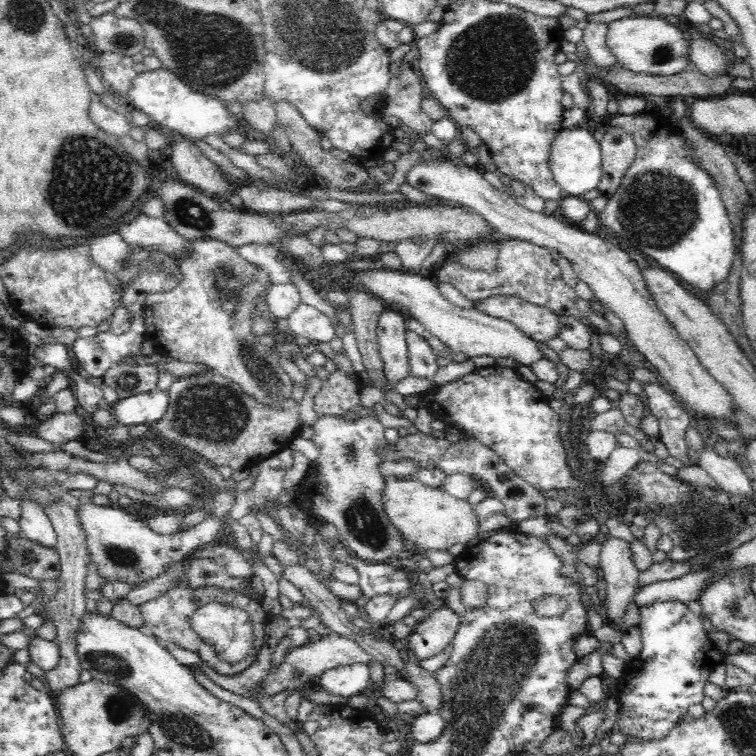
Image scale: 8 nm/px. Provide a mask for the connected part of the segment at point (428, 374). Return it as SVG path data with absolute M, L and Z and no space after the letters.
M406 328L406 342L409 356L409 374L418 378L433 378L438 372L438 363L432 347L424 337L416 331Z

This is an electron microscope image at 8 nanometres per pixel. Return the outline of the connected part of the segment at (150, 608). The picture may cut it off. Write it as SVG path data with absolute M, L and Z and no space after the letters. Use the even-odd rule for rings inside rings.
M186 575L179 576L171 587L156 598L150 599L148 602L141 604L139 609L142 612L142 619L145 623L145 630L151 633L161 643L167 644L170 641L178 644L178 646L184 648L184 650L190 650L190 652L196 652L200 656L202 661L206 661L210 668L213 668L220 676L234 676L234 674L240 674L244 672L248 666L256 660L258 652L266 640L266 626L270 622L273 614L264 610L261 600L256 600L247 597L240 592L232 592L230 590L224 590L220 586L200 586L200 588L190 588L186 584ZM210 602L221 602L222 604L235 606L236 608L244 610L249 615L250 621L253 627L254 642L252 642L252 650L244 660L240 660L238 664L228 664L220 657L215 656L215 650L210 645L204 644L202 640L198 638L198 635L191 630L190 618L196 610L201 610L205 605L209 605Z

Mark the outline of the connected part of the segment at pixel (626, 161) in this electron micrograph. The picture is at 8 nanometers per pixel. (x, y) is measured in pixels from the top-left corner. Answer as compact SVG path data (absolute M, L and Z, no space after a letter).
M611 127L605 132L600 149L603 175L597 187L603 194L609 196L620 186L624 173L635 160L637 147L630 134Z

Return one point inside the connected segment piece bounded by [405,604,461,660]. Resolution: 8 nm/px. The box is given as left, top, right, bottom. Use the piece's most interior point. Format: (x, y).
(431, 635)

